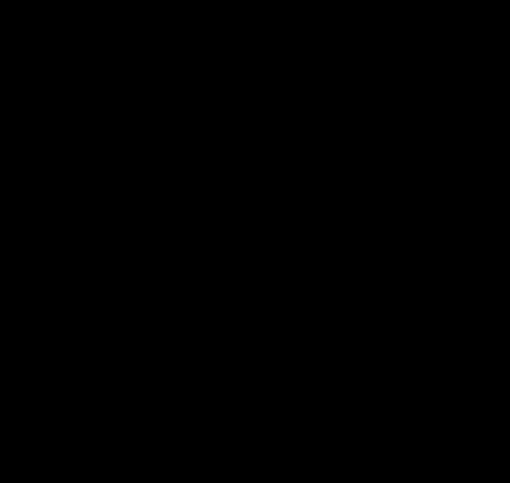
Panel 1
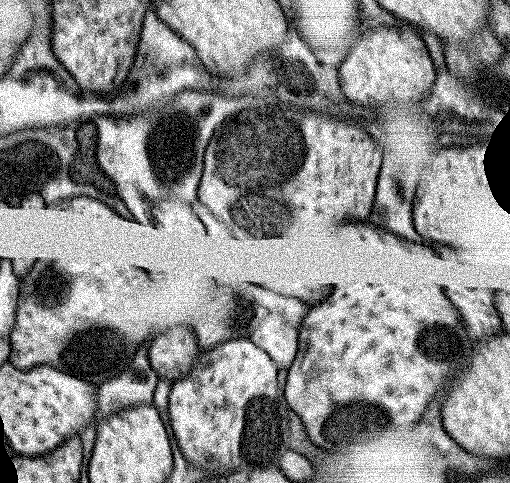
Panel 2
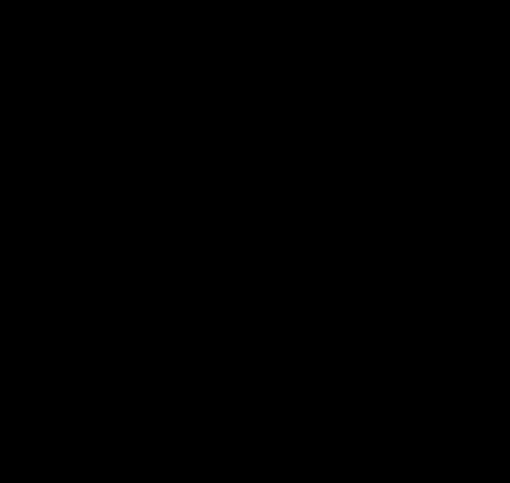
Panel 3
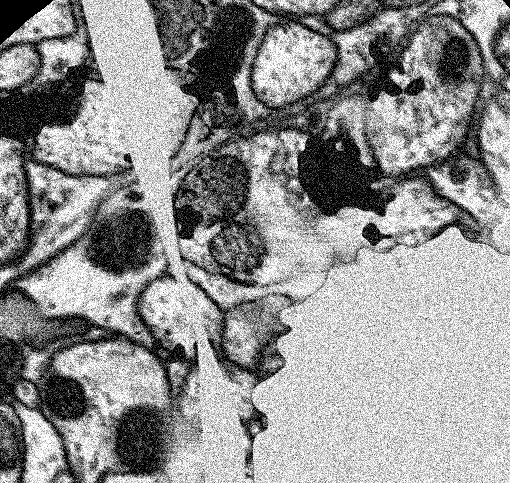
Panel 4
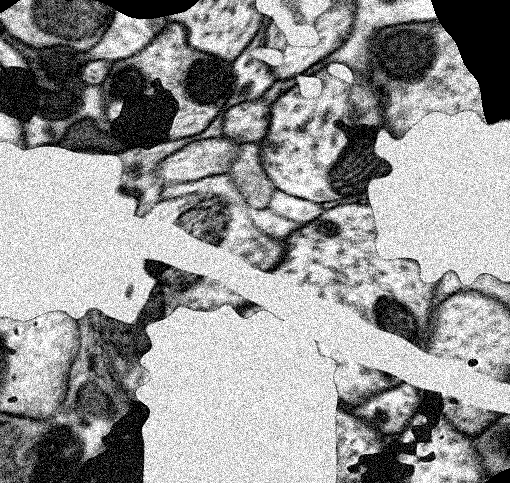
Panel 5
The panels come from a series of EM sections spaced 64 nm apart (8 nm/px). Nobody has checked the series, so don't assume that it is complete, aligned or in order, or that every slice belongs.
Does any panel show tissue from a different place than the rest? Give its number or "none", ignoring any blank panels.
none

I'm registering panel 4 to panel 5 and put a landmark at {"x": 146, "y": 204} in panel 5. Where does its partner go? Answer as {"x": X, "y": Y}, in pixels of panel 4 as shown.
{"x": 160, "y": 254}

